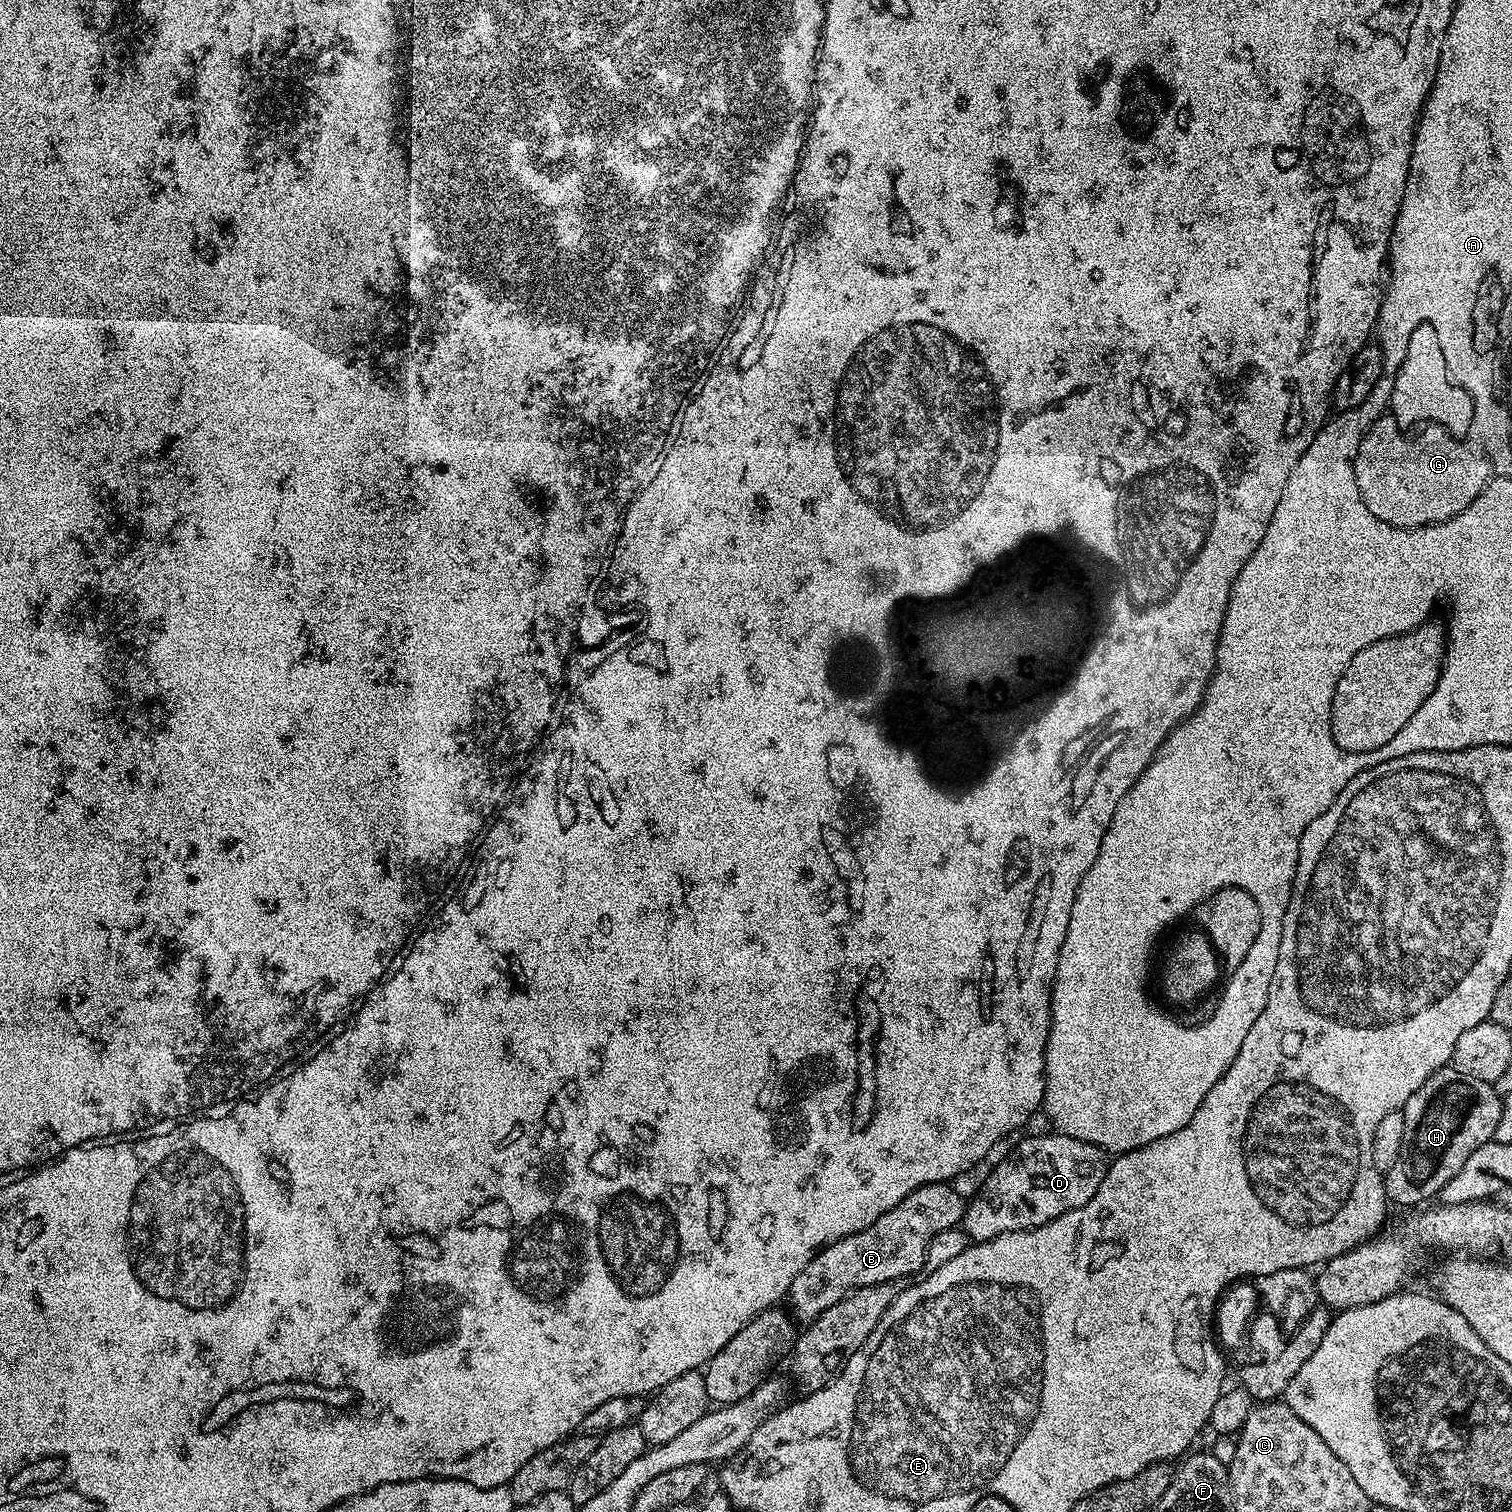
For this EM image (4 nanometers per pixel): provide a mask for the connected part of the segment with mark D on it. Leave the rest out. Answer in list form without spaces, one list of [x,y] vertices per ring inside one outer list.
[[[1059,1134],[1052,1136],[1028,1136],[1016,1144],[1016,1149],[1005,1160],[996,1164],[996,1169],[984,1180],[984,1185],[976,1192],[973,1200],[967,1201],[964,1209],[962,1227],[968,1234],[969,1241],[979,1242],[998,1238],[1007,1232],[1021,1232],[1024,1228],[1037,1228],[1049,1224],[1063,1212],[1071,1208],[1081,1208],[1094,1198],[1094,1190],[1104,1181],[1106,1156],[1090,1142],[1078,1142],[1078,1138],[1070,1138]]]

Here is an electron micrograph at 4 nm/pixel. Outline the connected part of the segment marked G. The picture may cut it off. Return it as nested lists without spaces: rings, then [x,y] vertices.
[[[1372,416],[1372,424],[1364,424],[1364,432],[1360,432],[1360,440],[1356,440],[1356,452],[1352,452],[1352,460],[1348,460],[1348,464],[1352,464],[1352,484],[1356,484],[1356,496],[1360,496],[1364,512],[1368,512],[1376,524],[1392,528],[1392,532],[1432,526],[1454,516],[1456,512],[1476,502],[1490,482],[1486,456],[1472,436],[1446,430],[1426,420],[1404,424],[1402,420]]]

